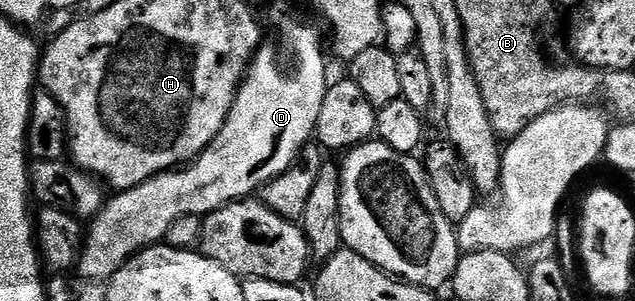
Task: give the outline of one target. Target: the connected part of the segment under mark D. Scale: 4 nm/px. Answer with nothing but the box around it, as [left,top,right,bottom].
[77,17,329,283]

